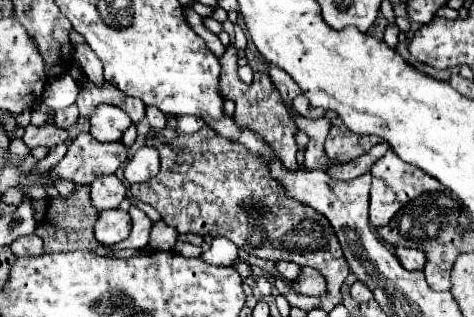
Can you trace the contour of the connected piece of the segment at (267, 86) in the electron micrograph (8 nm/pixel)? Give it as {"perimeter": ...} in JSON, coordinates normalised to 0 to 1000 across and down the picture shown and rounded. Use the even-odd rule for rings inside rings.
{"perimeter":[[[483,142],[475,155],[475,180],[466,180],[462,287],[466,287],[470,312],[483,312],[496,325],[496,363],[492,363],[496,388],[504,388],[508,401],[530,401],[530,413],[551,426],[551,438],[559,438],[559,451],[568,451],[568,464],[576,464],[576,483],[584,489],[584,502],[593,502],[593,514],[601,514],[601,527],[610,527],[610,533],[631,527],[622,508],[622,483],[627,483],[622,420],[631,407],[627,407],[622,382],[614,375],[605,331],[593,319],[593,300],[563,230],[542,224],[530,268],[517,268],[504,249],[504,237],[500,237],[500,155],[492,142]]]}

